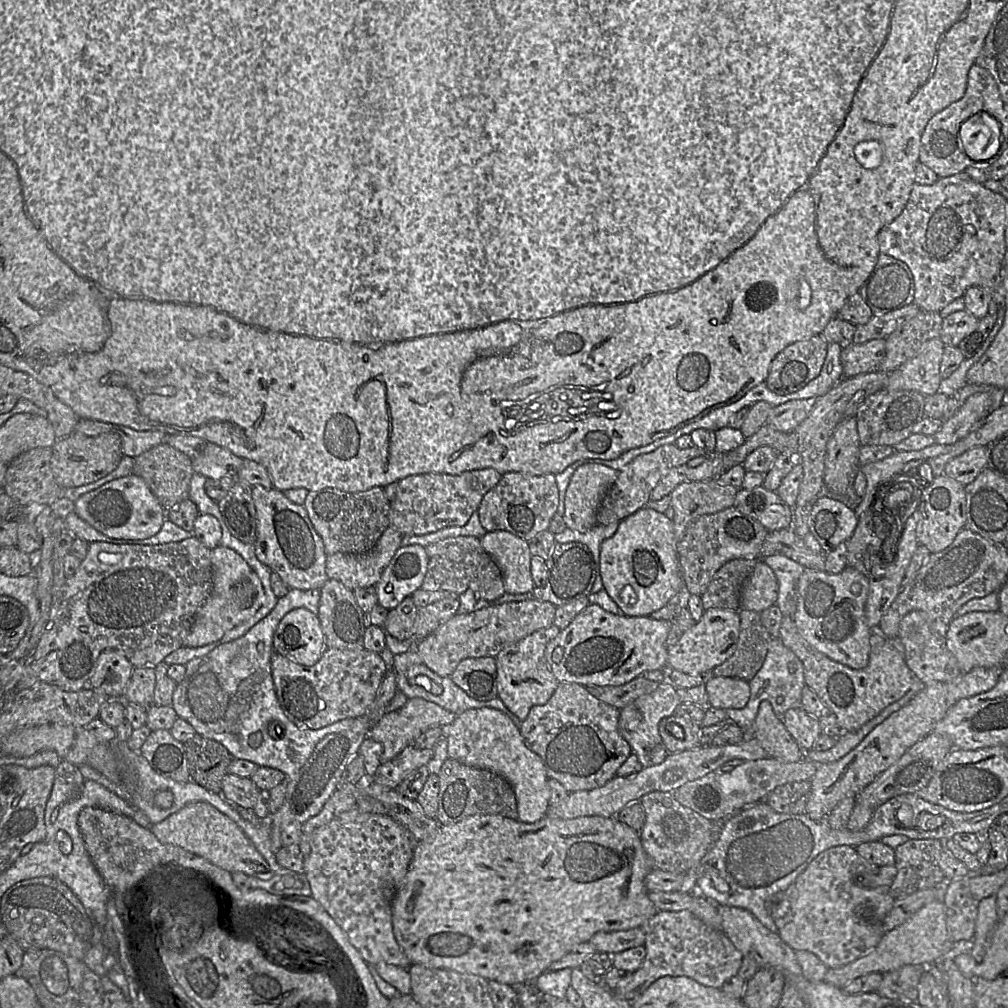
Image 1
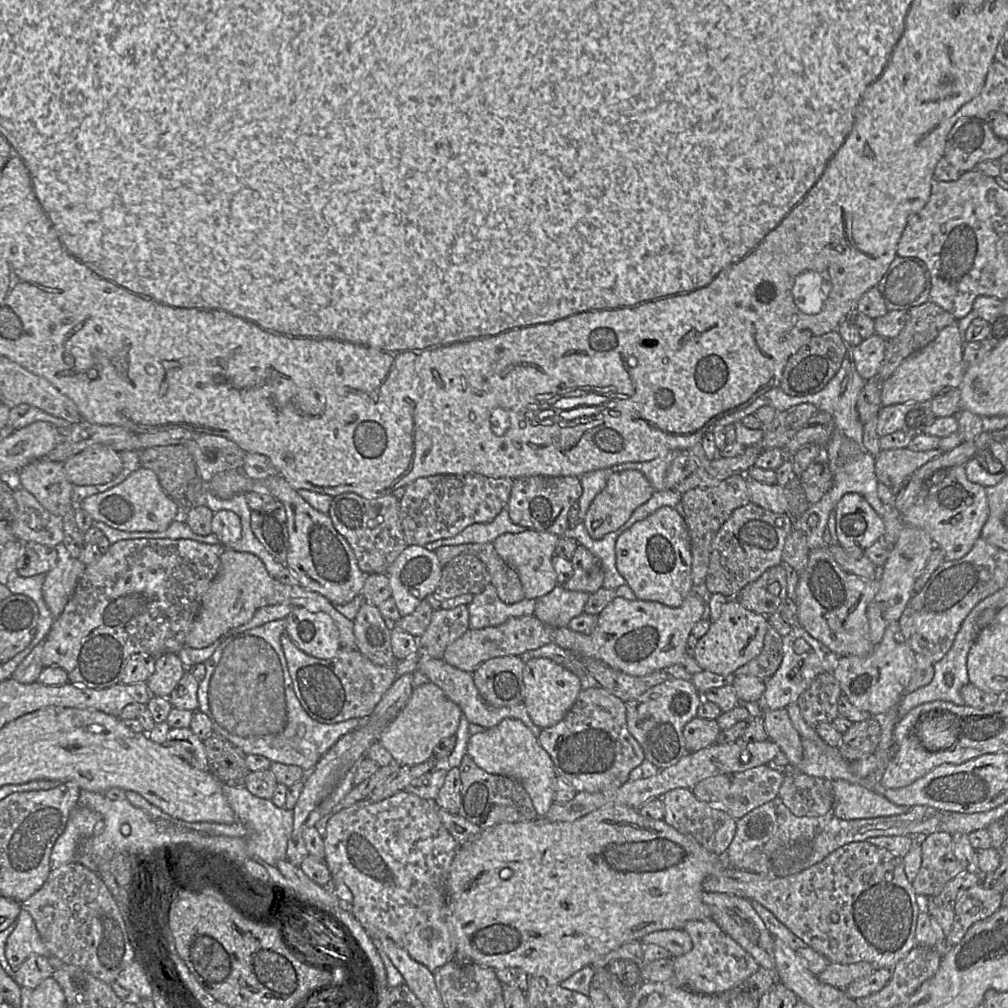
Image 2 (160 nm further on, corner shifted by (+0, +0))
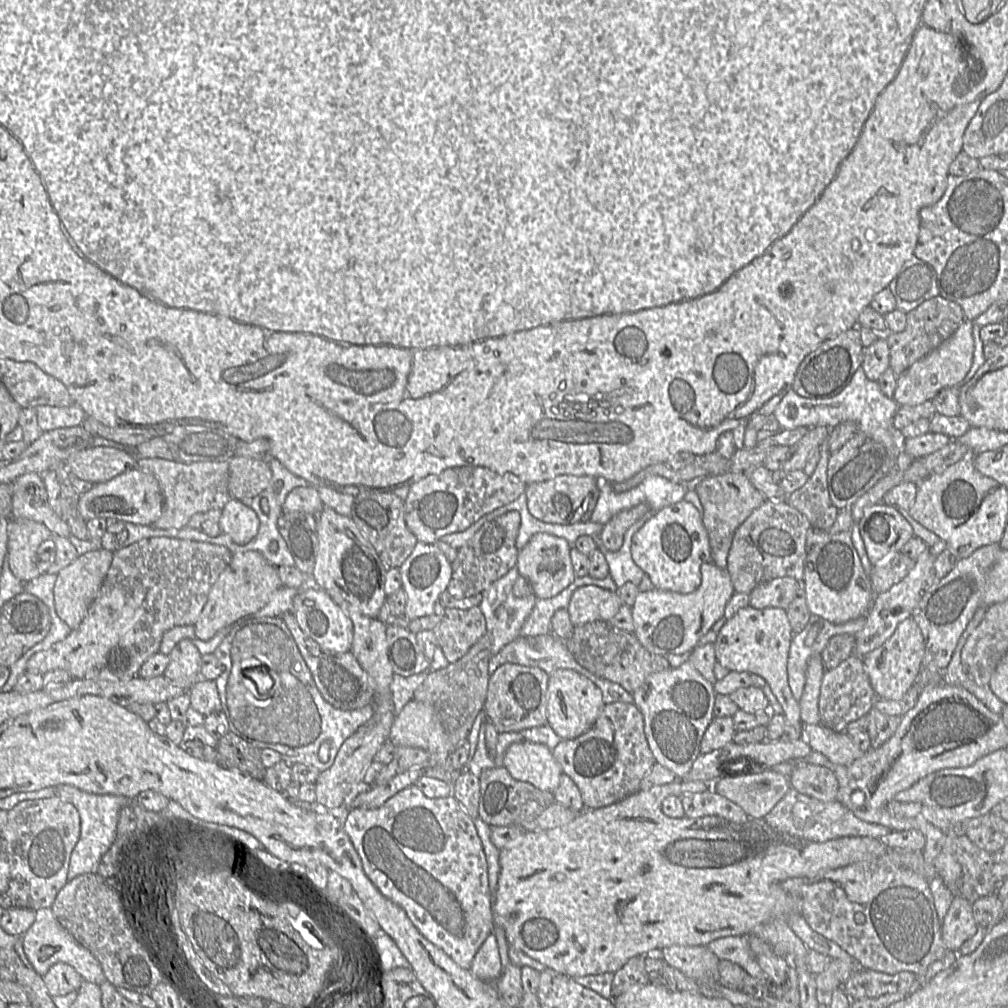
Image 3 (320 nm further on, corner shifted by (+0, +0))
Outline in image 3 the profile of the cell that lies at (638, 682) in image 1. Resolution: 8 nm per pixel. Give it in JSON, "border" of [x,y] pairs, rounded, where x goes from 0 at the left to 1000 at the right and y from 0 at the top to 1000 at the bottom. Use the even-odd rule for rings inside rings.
{"border":[[[593,615],[569,621],[562,641],[576,661],[616,680],[625,688],[631,686],[644,670],[665,663],[661,651],[643,646],[629,627],[613,623],[604,616]]]}

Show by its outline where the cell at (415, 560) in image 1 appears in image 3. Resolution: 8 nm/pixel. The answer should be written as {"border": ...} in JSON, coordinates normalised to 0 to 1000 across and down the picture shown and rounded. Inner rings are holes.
{"border":[[[414,538],[408,550],[396,563],[398,568],[398,583],[403,588],[403,600],[400,612],[405,615],[427,611],[431,600],[436,595],[447,574],[448,562],[433,540]]]}

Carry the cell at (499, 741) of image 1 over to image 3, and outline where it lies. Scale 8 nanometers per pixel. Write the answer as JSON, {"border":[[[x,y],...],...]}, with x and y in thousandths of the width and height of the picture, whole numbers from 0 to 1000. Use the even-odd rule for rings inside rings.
{"border":[[[524,734],[508,737],[499,749],[498,760],[512,774],[547,786],[555,779],[559,767],[548,744]]]}

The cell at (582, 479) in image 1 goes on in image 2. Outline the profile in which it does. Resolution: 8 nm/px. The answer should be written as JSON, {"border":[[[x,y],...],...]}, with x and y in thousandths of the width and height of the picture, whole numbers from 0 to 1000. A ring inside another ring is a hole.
{"border":[[[622,465],[607,470],[600,484],[589,493],[577,515],[584,531],[595,535],[615,524],[632,503],[646,494],[649,487],[643,475],[633,466]]]}

